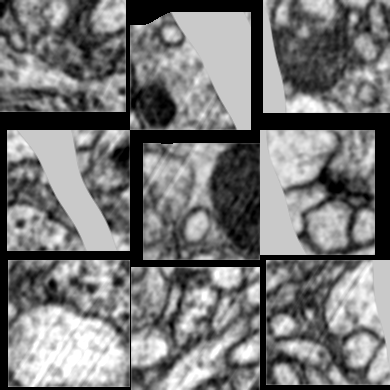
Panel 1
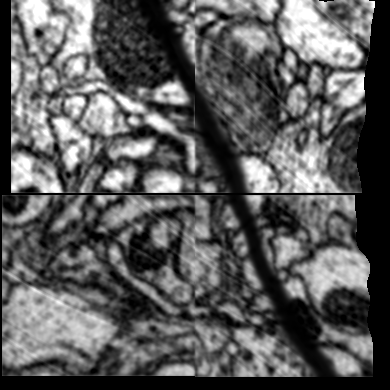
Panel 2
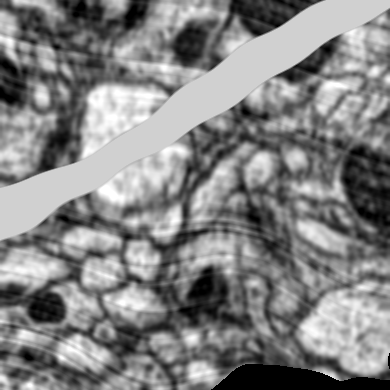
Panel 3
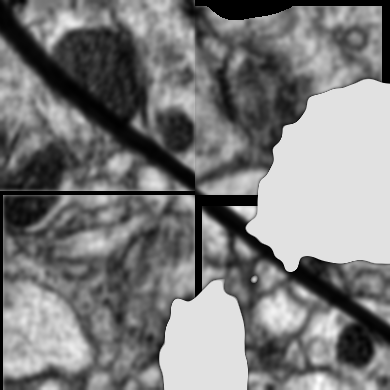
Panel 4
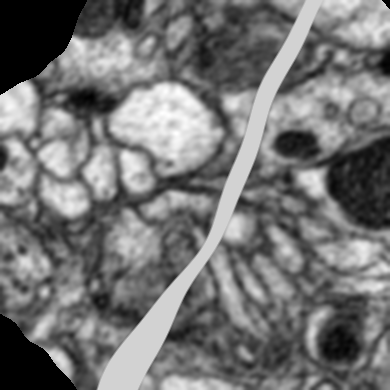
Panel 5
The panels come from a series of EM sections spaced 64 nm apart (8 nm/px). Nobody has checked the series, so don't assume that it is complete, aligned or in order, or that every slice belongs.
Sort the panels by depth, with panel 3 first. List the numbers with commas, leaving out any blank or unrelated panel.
3, 4, 5, 2, 1

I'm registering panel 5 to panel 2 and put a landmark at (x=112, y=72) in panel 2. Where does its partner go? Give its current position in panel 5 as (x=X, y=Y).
(x=377, y=221)

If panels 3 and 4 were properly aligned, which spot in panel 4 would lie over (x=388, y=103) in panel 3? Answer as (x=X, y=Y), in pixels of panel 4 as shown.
(x=33, y=101)

